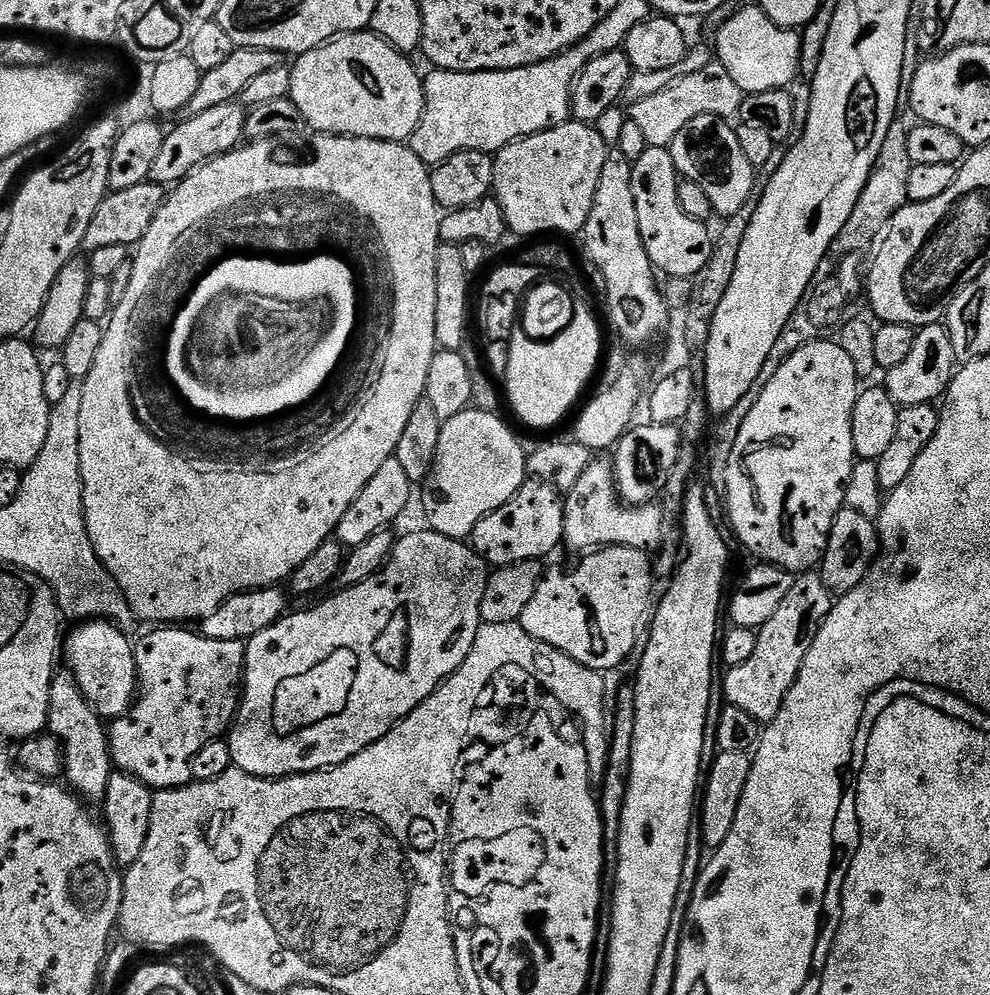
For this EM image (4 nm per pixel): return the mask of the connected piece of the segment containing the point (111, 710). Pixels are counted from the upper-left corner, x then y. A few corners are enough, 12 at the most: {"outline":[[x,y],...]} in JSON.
{"outline":[[115,624],[75,625],[62,660],[105,721],[136,698],[133,641]]}

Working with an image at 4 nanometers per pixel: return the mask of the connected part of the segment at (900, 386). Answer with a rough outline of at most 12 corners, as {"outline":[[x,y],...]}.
{"outline":[[943,323],[925,324],[883,387],[897,406],[939,401],[958,361]]}

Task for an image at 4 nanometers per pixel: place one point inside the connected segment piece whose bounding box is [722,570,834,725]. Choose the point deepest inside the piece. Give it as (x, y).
(759, 686)

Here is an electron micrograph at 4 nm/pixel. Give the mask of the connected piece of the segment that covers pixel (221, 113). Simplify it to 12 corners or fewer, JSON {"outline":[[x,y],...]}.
{"outline":[[235,100],[181,121],[148,175],[175,186],[241,147],[248,127]]}

